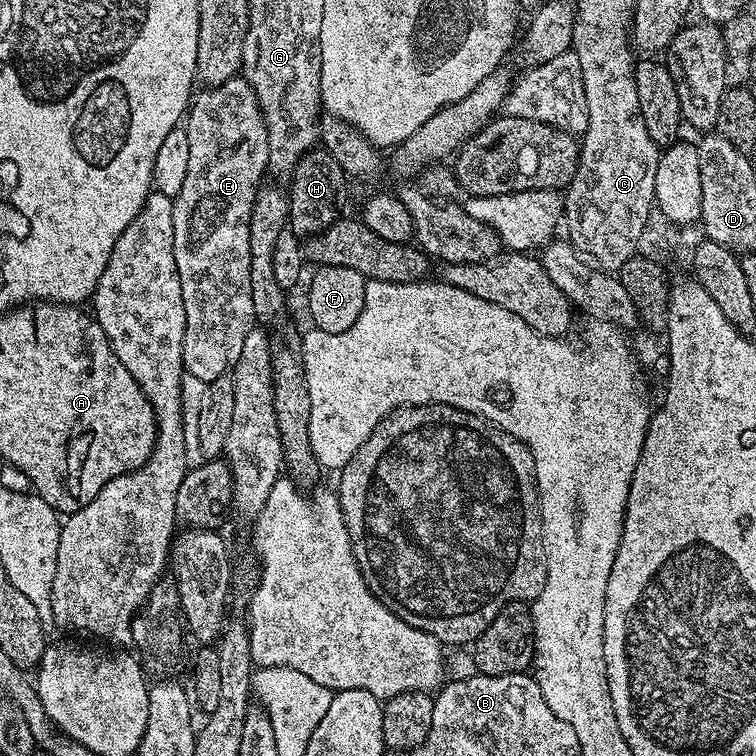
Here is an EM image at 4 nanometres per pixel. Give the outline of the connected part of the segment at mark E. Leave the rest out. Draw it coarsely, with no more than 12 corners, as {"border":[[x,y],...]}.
{"border":[[243,78],[197,91],[173,199],[185,373],[257,323],[250,218],[268,130]]}

